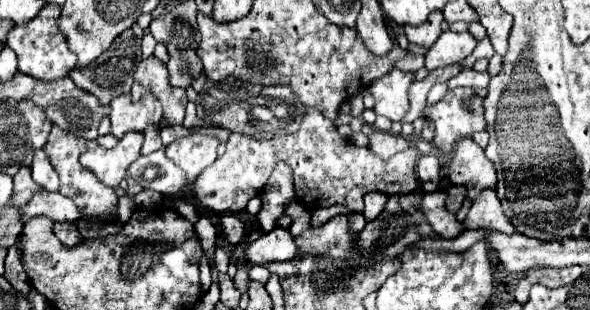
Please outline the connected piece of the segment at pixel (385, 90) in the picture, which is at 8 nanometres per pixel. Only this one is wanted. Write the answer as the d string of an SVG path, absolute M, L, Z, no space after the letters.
M394 69L384 77L376 79L376 83L368 87L376 101L374 105L376 115L400 121L409 110L408 87L412 81L414 73L404 73L400 69Z

